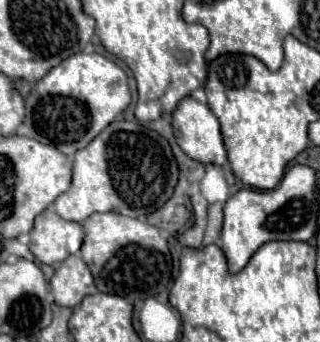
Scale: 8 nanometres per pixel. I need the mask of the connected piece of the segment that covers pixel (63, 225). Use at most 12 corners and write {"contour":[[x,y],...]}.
{"contour":[[46,208],[30,232],[30,252],[60,264],[84,242],[78,222]]}

